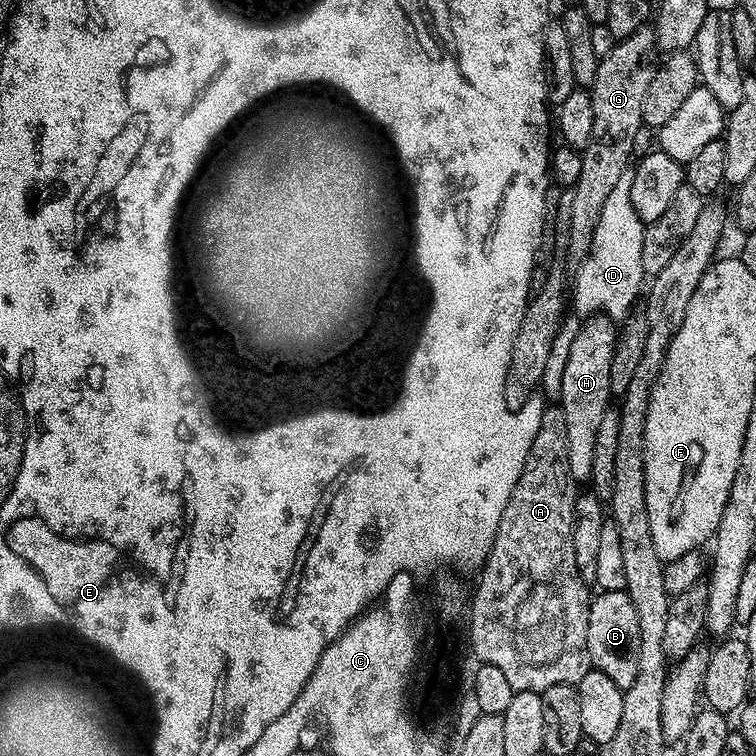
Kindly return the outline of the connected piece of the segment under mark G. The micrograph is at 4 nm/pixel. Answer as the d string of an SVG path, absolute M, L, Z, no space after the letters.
M645 26L634 30L630 38L618 40L610 54L600 57L598 74L594 74L590 89L594 102L594 134L590 134L590 146L582 150L582 174L578 174L578 182L570 192L572 202L566 235L568 256L573 262L583 260L590 250L602 206L606 203L610 190L614 190L618 178L622 178L622 170L630 167L632 151L636 148L636 139L644 124L642 98L657 69L656 51L656 29Z

